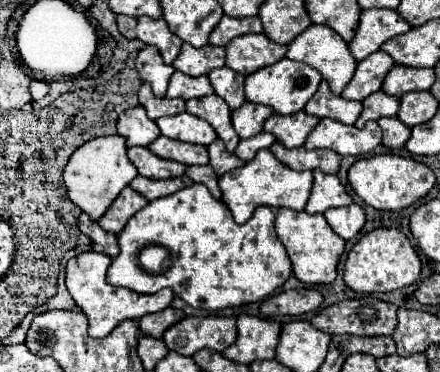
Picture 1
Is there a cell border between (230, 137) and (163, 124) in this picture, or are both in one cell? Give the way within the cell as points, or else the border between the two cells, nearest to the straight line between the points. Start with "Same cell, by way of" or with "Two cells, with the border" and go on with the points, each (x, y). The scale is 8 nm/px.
Two cells, with the border (186, 111), (211, 124), (212, 128), (216, 131), (217, 137)

